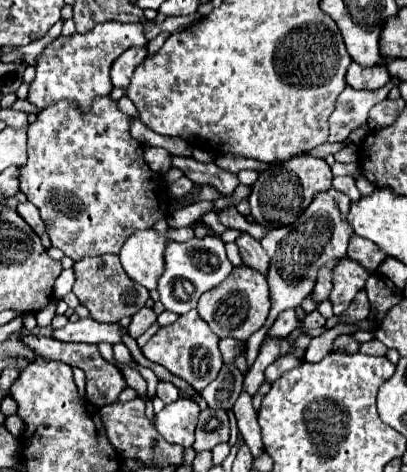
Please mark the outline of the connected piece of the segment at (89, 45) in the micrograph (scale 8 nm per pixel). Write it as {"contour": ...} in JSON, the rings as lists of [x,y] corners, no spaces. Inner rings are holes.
{"contour":[[[159,18],[155,20],[141,20],[141,22],[103,22],[95,24],[85,34],[71,34],[71,36],[57,36],[51,44],[47,44],[37,58],[35,70],[37,76],[29,84],[29,96],[27,100],[35,104],[37,108],[53,106],[59,100],[73,100],[77,102],[81,112],[89,112],[95,98],[109,96],[113,90],[111,84],[111,68],[113,62],[131,46],[147,46],[145,38],[145,26],[147,24],[157,24]]]}

